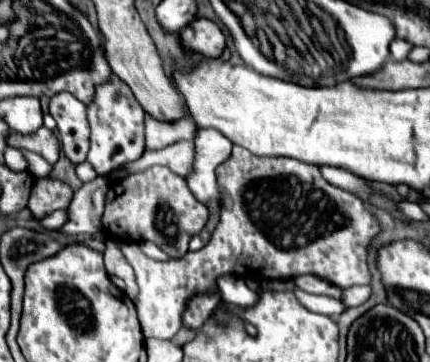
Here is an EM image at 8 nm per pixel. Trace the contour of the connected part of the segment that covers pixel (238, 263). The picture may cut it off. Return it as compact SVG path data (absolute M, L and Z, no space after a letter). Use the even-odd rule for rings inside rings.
M235 145L231 157L215 169L215 175L221 189L223 207L219 225L215 227L209 243L203 249L187 253L181 259L171 259L163 263L147 257L139 249L137 241L121 241L117 237L107 237L121 249L123 257L135 271L139 287L135 309L139 315L141 333L145 337L171 339L181 329L181 311L185 311L185 301L197 293L207 291L209 287L215 287L215 279L225 273L255 281L291 279L297 275L311 273L321 279L327 279L329 283L341 289L371 283L371 273L367 267L367 249L371 247L371 241L379 235L381 225L377 217L369 213L361 201L357 201L357 197L329 185L321 177L319 169L313 169L313 165L301 165L301 161L289 161L285 157L253 157L253 153Z

